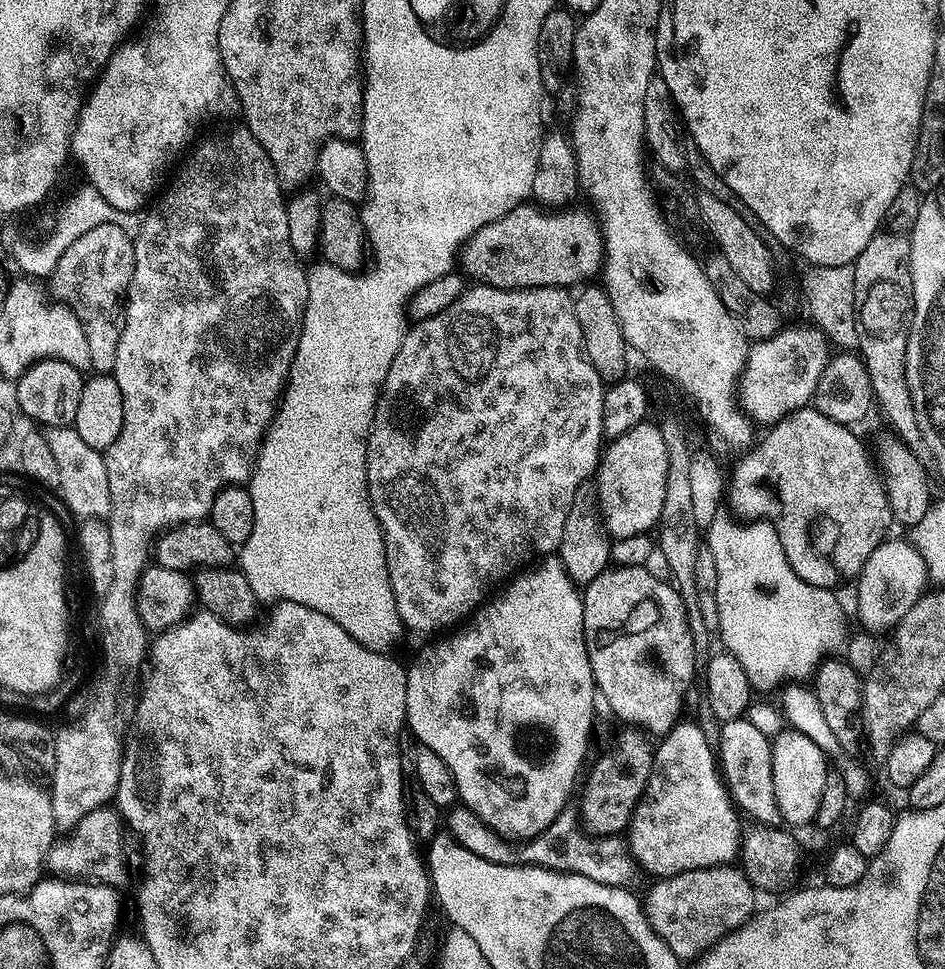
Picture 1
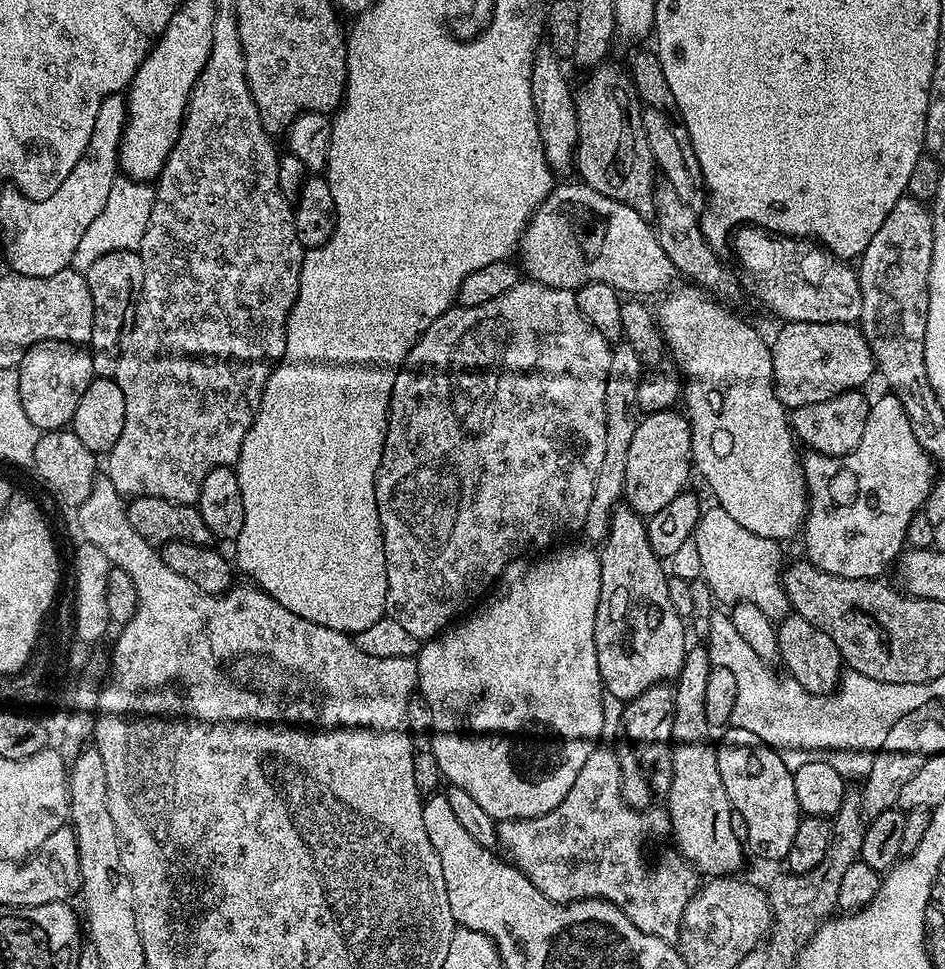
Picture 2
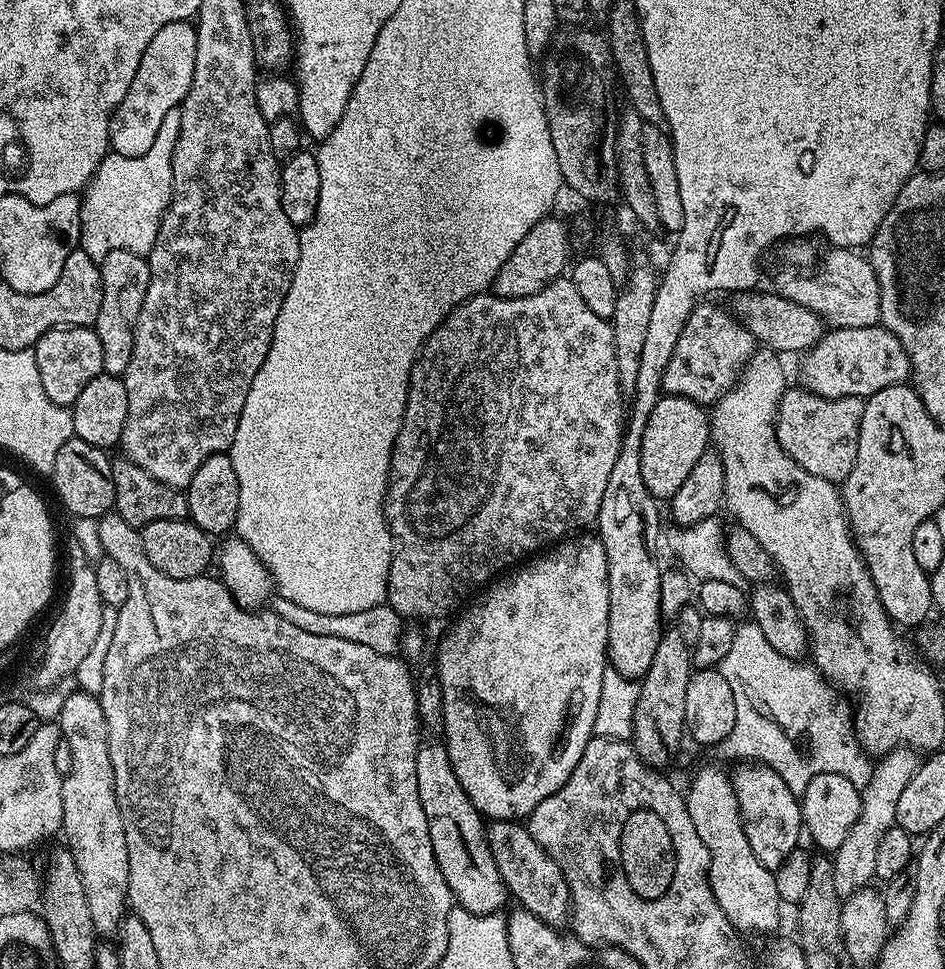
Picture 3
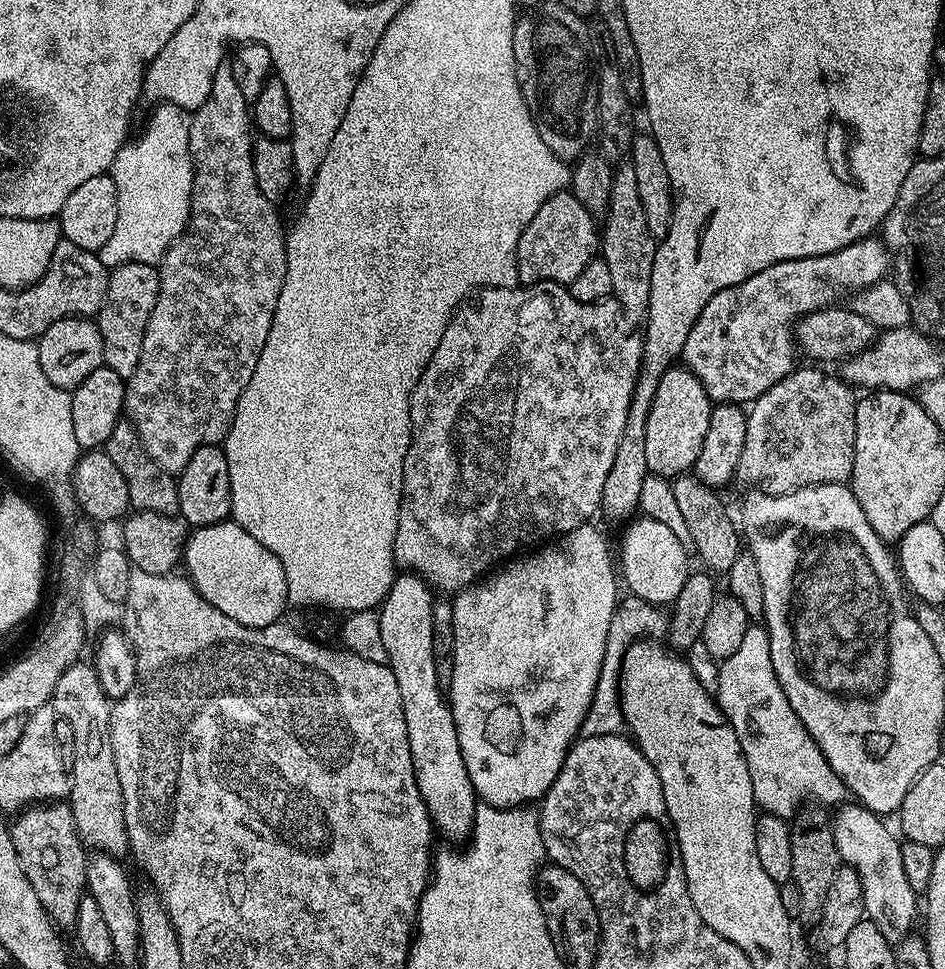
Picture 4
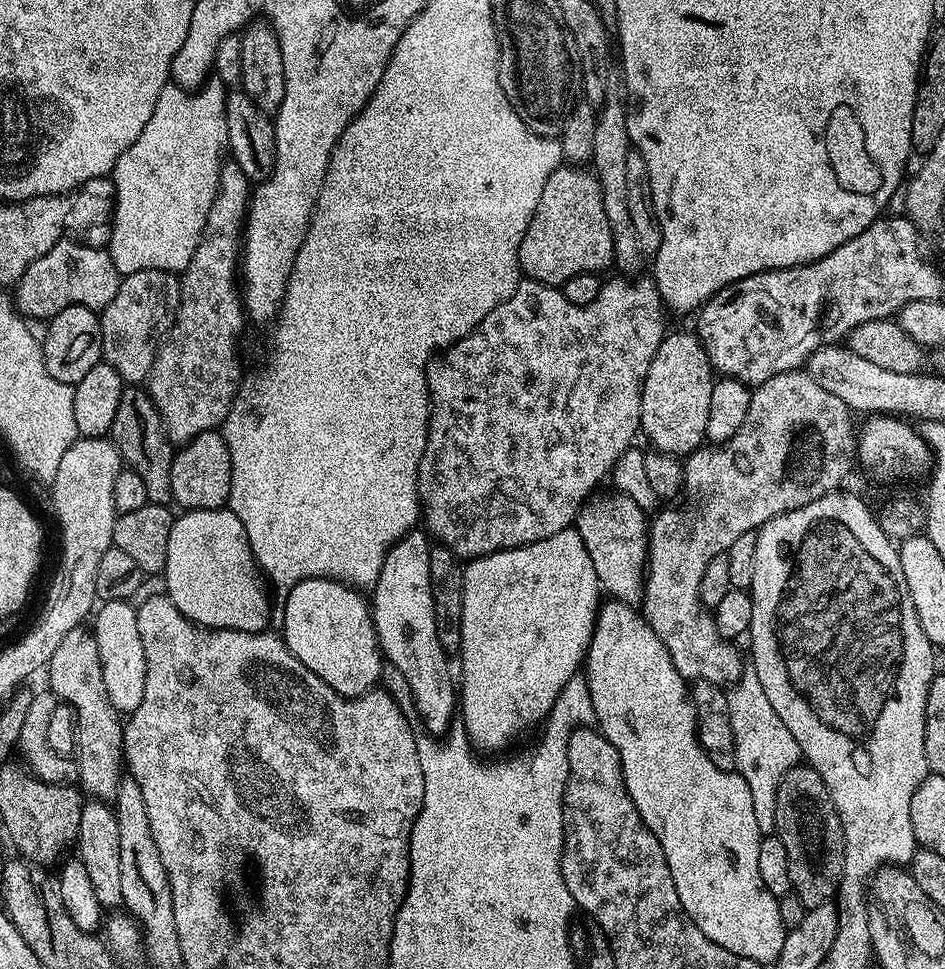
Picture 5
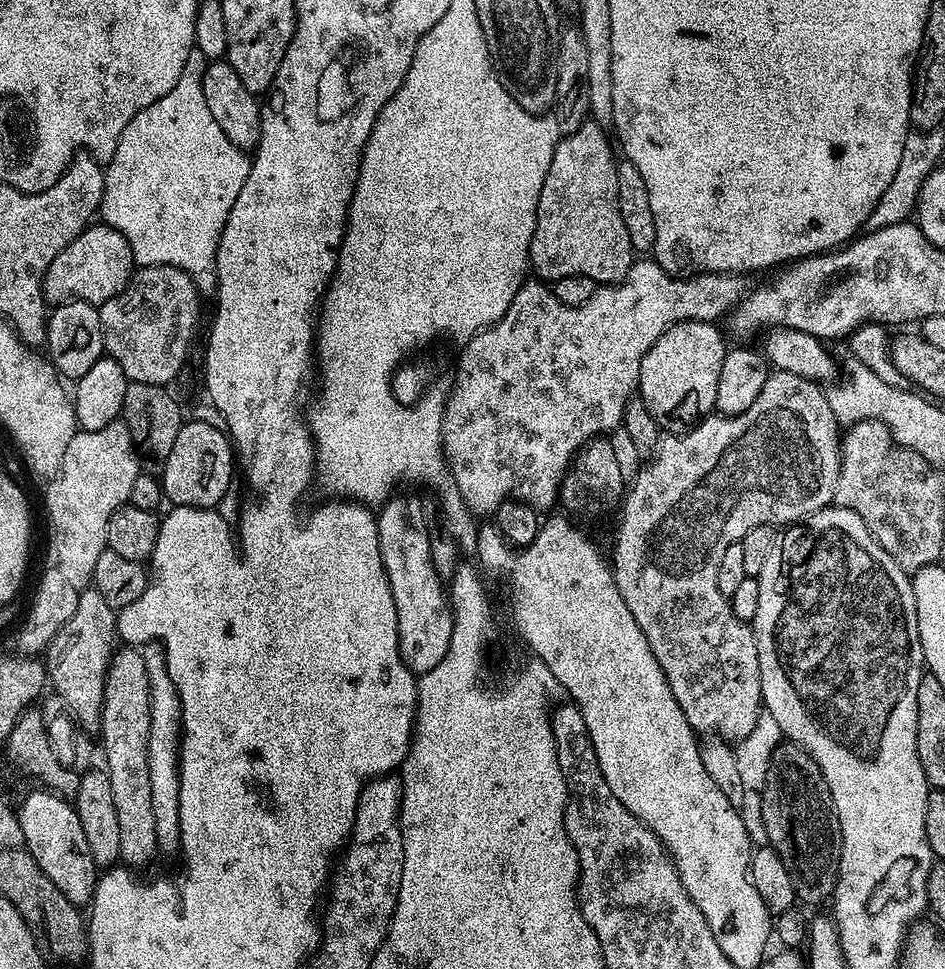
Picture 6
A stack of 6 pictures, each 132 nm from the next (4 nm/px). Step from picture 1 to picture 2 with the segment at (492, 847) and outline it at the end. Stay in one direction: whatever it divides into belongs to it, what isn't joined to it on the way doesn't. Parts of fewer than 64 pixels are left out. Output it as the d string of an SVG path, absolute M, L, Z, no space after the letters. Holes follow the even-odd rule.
M598 746L588 755L586 766L582 766L582 770L578 770L578 778L574 778L574 786L570 786L566 798L562 798L562 802L558 802L558 806L554 806L554 810L550 810L538 818L502 820L496 825L496 842L501 849L504 847L505 853L503 852L503 855L516 865L516 869L521 874L526 878L530 878L532 885L542 894L546 894L546 898L550 898L555 904L572 904L575 900L605 900L614 906L618 906L622 910L622 914L626 914L626 918L630 918L630 922L634 922L634 926L638 926L638 930L642 930L646 934L654 934L658 938L669 942L675 941L679 937L682 914L698 887L698 873L696 869L666 839L671 837L671 835L672 820L668 817L667 811L663 807L653 806L641 810L632 808L625 802L622 798L622 782L620 781L618 758L611 747L604 748L604 746Z

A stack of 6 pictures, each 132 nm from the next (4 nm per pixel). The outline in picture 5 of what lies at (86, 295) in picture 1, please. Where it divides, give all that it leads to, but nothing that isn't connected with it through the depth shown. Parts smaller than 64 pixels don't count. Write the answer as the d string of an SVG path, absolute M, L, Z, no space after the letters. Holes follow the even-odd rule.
M138 270L138 274L130 274L121 279L118 294L110 298L110 302L99 313L100 333L102 334L103 363L114 366L124 380L125 385L140 386L145 383L154 366L156 352L160 349L160 341L164 339L172 320L180 305L180 281L171 272L162 270Z

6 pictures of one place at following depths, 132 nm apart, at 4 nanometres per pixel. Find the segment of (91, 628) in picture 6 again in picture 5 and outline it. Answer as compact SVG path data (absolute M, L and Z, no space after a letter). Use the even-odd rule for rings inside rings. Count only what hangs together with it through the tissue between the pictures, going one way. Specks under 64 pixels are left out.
M87 627L72 628L70 634L62 638L58 650L54 650L46 665L47 672L47 687L56 695L57 701L64 703L65 700L76 715L76 744L80 747L80 753L75 753L74 759L80 775L79 787L91 799L115 801L122 779L124 724L121 713L116 712L110 702L110 694L106 694L106 682L102 682L102 658L98 658L98 642Z

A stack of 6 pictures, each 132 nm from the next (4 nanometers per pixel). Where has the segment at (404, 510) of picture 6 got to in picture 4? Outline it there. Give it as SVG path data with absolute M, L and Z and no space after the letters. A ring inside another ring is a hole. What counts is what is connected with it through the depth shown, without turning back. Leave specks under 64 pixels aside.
M397 575L391 581L384 603L378 609L378 623L382 646L388 655L387 665L394 674L394 682L398 682L398 694L402 694L402 714L406 718L418 790L439 835L441 832L444 836L467 837L476 817L478 797L462 762L452 706L446 699L445 689L440 687L434 668L434 633L431 629L434 592L428 581L420 576L400 575L404 576Z

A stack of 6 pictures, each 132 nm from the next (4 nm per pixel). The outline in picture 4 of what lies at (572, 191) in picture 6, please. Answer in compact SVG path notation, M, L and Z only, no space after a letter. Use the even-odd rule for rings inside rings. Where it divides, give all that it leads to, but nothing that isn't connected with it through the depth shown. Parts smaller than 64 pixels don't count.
M571 190L555 192L550 199L542 202L538 214L530 218L530 226L526 226L526 230L522 230L522 238L518 238L516 269L520 284L554 282L571 285L586 262L597 259L601 244L597 219L578 202Z

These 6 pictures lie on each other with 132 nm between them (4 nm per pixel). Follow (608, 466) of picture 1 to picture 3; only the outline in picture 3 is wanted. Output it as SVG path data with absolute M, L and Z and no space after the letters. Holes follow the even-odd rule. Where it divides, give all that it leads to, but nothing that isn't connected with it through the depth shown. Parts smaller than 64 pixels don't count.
M661 395L659 402L650 410L650 422L646 422L646 430L642 434L642 482L646 482L646 490L656 497L657 501L671 501L674 494L678 494L682 482L686 482L690 470L698 458L710 448L710 416L705 405L696 404L685 396Z

